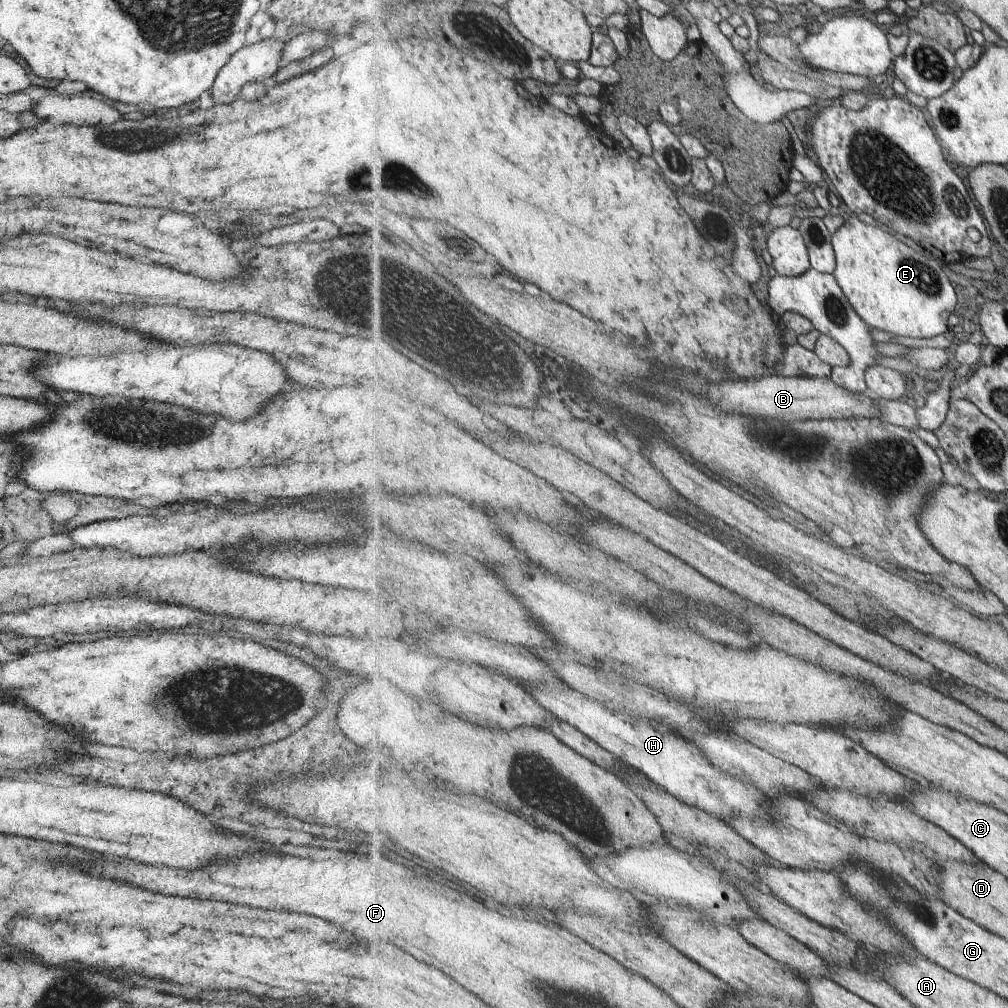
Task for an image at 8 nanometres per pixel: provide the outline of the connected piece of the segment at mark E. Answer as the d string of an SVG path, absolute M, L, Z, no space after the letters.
M855 214L832 234L832 244L837 260L833 274L855 312L871 328L917 339L949 332L949 316L958 313L963 304L936 257L909 248L879 226L861 222Z

